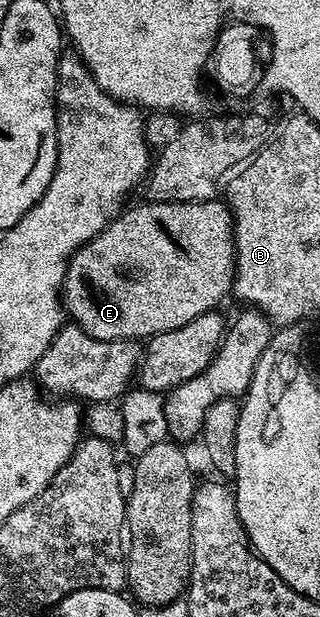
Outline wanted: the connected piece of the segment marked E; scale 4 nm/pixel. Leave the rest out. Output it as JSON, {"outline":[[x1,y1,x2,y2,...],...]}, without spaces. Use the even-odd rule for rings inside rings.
{"outline":[[223,199,191,200,190,202,154,200,143,203,137,208,129,207,115,220,111,220,90,242,83,244,68,262,62,289,62,299,66,305,67,315,79,328,86,330,86,334,99,340,134,340,140,342,145,338,166,334,166,330,178,330,178,326,186,326,186,322,194,322,194,318,220,306,216,304,222,303,224,295,227,297,232,290,232,279,236,276,236,243,232,229,232,211,228,209,227,203]]}

